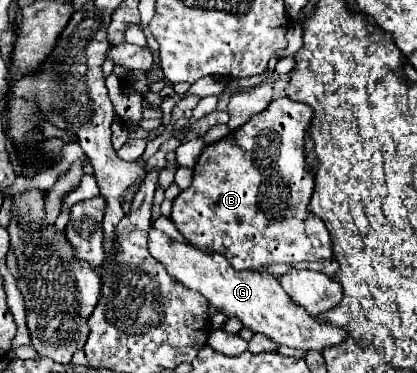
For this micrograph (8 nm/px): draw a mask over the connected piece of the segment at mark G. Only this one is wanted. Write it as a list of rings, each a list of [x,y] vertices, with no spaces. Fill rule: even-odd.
[[[161,230],[149,232],[149,252],[155,256],[155,260],[159,260],[165,266],[167,274],[175,278],[179,284],[183,284],[189,290],[201,292],[209,300],[209,304],[215,306],[219,312],[223,312],[225,316],[237,316],[243,322],[243,326],[247,326],[253,332],[265,334],[277,344],[303,350],[323,350],[327,346],[337,346],[345,338],[345,334],[341,332],[343,328],[321,324],[315,316],[307,314],[305,310],[299,310],[299,306],[295,306],[291,298],[283,294],[279,280],[271,274],[255,270],[237,272],[221,254],[195,250],[191,244],[171,240]]]

